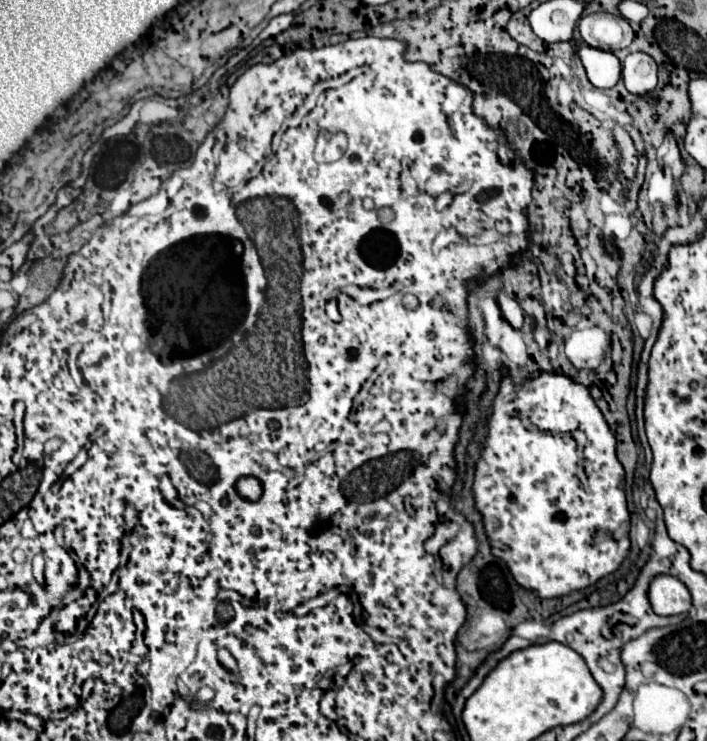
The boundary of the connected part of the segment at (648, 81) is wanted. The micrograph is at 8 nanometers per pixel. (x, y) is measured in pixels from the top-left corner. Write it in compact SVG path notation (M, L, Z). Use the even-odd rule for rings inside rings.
M634 51L622 63L622 79L634 95L646 95L658 85L658 65L648 53Z

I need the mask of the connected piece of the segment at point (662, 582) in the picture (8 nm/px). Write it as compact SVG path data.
M656 575L648 585L648 599L658 615L678 615L690 611L690 591L672 575Z

